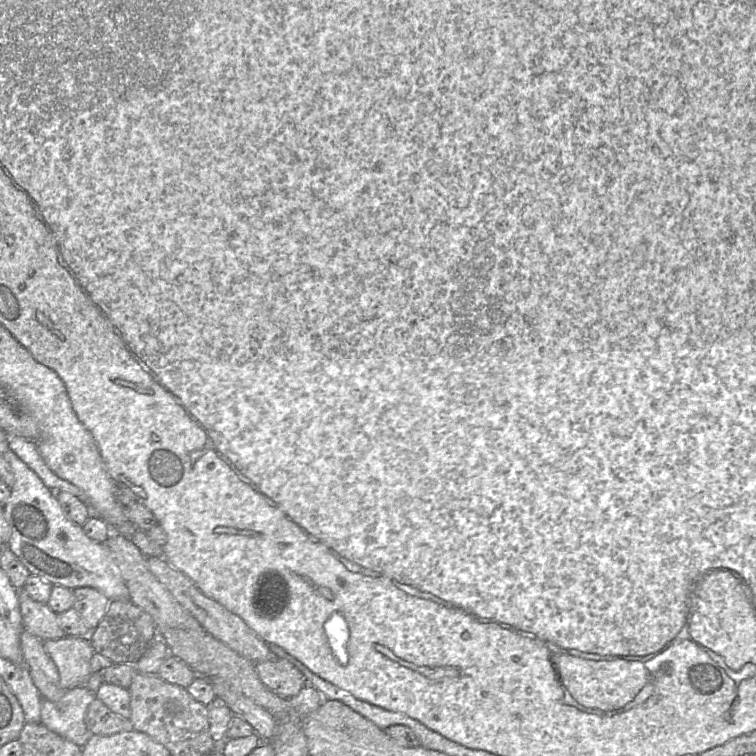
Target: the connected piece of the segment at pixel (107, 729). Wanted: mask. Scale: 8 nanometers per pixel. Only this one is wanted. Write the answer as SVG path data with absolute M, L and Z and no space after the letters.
M97 698L87 708L85 723L92 735L113 735L130 729L129 720L112 712Z

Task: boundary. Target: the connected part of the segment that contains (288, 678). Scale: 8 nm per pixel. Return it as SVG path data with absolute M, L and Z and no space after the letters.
M277 657L256 663L263 684L283 698L292 698L307 684L304 674L291 662Z

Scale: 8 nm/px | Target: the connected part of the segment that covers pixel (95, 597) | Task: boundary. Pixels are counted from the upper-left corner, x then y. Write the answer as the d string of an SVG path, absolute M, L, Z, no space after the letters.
M91 587L74 589L73 594L73 609L80 614L89 630L94 630L105 615L111 600Z

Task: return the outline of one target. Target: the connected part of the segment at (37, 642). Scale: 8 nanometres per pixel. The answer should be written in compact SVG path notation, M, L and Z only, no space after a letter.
M24 630L20 636L23 662L41 696L52 702L58 702L67 690L60 686L57 667L45 652L44 642Z

